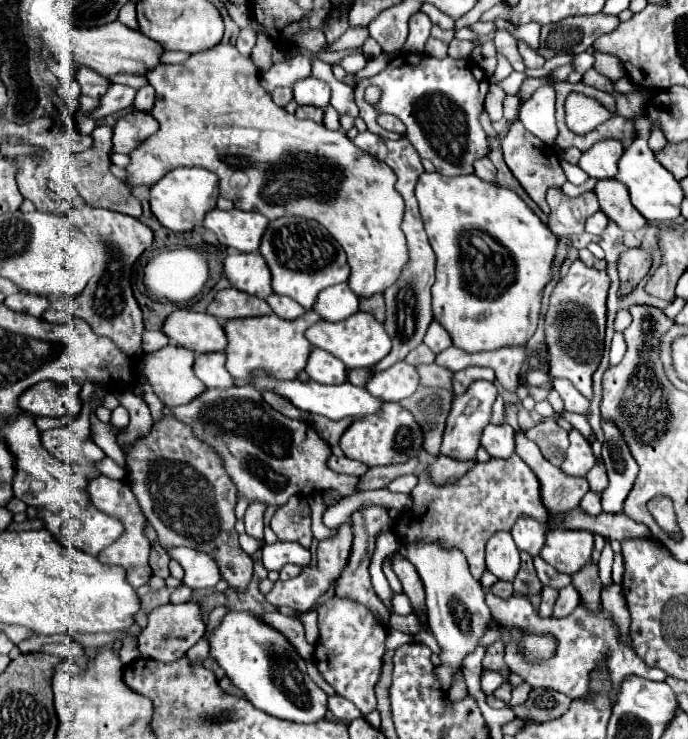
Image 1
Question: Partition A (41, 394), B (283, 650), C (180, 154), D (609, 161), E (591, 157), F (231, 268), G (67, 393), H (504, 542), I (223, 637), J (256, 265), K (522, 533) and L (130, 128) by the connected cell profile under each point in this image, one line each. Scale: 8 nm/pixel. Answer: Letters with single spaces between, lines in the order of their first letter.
A G
B I
C
D E
F J
H
K
L

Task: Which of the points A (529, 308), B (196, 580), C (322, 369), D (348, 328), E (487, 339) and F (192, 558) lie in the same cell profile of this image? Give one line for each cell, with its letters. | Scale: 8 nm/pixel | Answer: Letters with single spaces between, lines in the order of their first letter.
A E
B F
C
D

